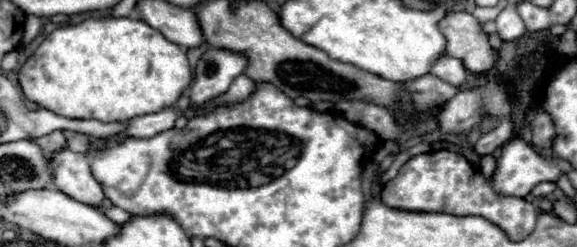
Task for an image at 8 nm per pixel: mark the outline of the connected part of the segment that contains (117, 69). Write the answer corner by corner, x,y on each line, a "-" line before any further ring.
130,17
86,19
80,25
66,25
54,29
38,47
38,57
34,53
20,67
18,81
20,73
22,91
26,99
68,119
98,119
102,123
124,123
132,117
158,113
160,109
174,105
192,81
186,49
180,49
180,45
168,41
160,31
152,29
148,23

